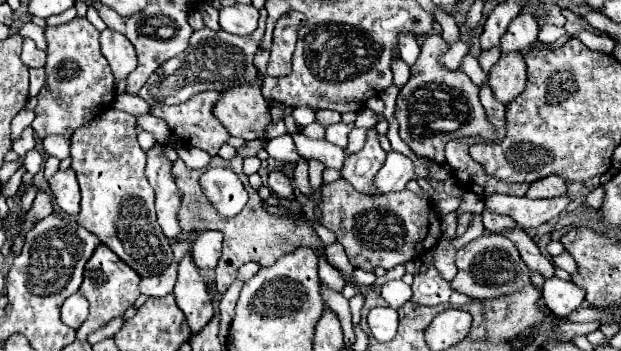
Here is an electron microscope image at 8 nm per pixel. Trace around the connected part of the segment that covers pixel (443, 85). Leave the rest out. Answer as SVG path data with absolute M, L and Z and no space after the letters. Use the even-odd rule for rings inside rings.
M428 34L420 48L412 76L398 94L396 118L400 122L402 140L420 156L444 164L444 144L460 136L482 136L490 142L498 138L494 124L486 118L486 110L478 100L478 86L460 70L448 70L440 64L440 56L448 52L440 34Z

